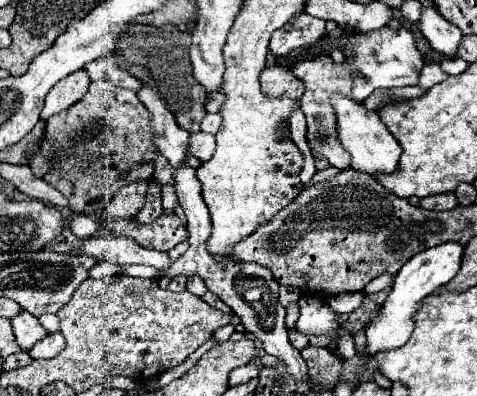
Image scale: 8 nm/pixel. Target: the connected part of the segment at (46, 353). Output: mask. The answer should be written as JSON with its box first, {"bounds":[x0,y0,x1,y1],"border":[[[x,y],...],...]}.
{"bounds":[28,333,64,359],"border":[[[48,333],[44,339],[40,339],[40,343],[36,343],[30,351],[28,351],[28,355],[32,357],[32,359],[52,359],[52,357],[56,357],[60,351],[64,349],[64,337],[62,337],[62,333]]]}

